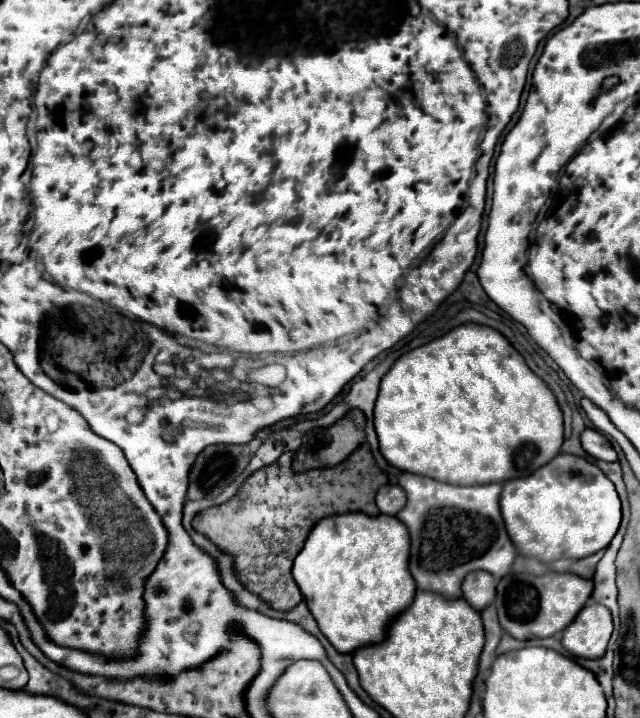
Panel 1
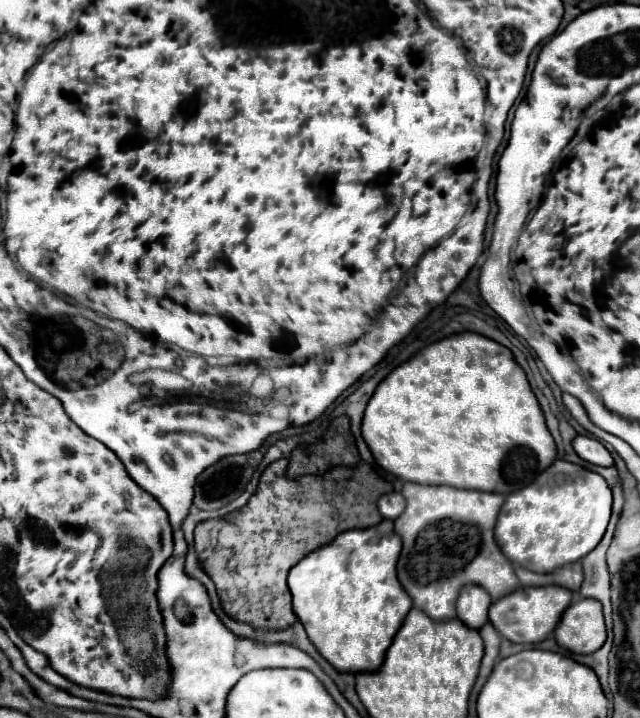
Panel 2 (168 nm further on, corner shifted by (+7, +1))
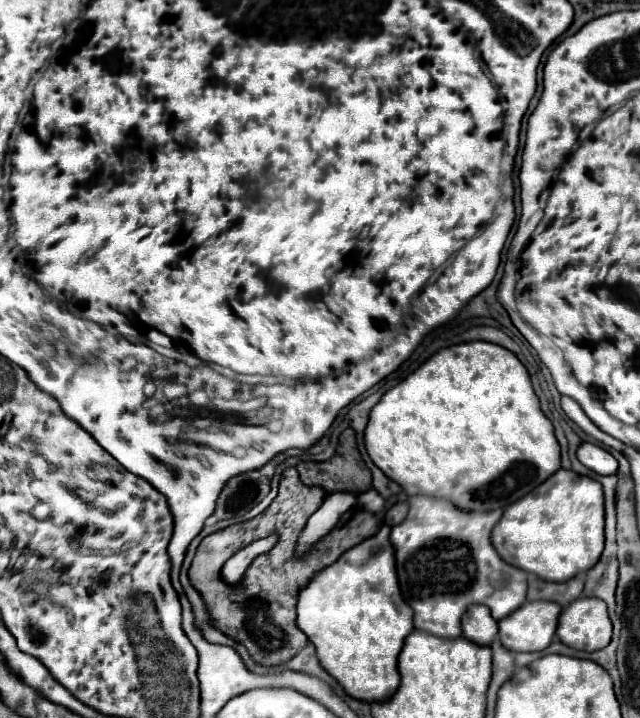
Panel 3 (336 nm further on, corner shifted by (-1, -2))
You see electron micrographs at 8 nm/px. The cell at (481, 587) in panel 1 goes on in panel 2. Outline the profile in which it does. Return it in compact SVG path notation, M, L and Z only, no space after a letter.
M464 585L460 589L460 597L456 603L458 619L466 623L472 629L480 629L488 621L488 607L492 603L492 597L488 591L480 585Z

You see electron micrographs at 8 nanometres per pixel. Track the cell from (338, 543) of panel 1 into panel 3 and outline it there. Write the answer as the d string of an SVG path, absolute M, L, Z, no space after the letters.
M382 524L380 530L360 542L358 546L350 548L348 552L344 552L330 568L322 570L316 574L314 582L310 582L298 596L298 628L308 636L308 640L314 644L316 648L316 654L318 654L318 660L326 666L326 672L338 680L338 684L344 688L344 692L356 700L362 700L362 702L386 702L386 696L390 698L390 694L394 694L394 690L398 690L398 650L402 650L402 642L406 638L406 634L410 634L410 630L414 630L412 626L412 612L410 612L410 606L406 606L402 594L400 594L400 588L398 588L398 578L394 574L394 550L392 550L392 544L390 544L390 526Z

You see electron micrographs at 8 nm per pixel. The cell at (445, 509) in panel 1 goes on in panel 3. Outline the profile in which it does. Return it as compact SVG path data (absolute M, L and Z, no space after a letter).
M412 496L408 500L410 510L400 526L390 532L390 542L396 554L396 572L404 602L414 610L414 628L426 630L438 638L458 638L460 618L472 604L484 604L490 608L494 620L502 620L518 606L526 602L526 578L528 574L520 568L506 564L492 546L490 534L502 516L502 510L492 512L462 512L446 500L436 500L428 496Z

